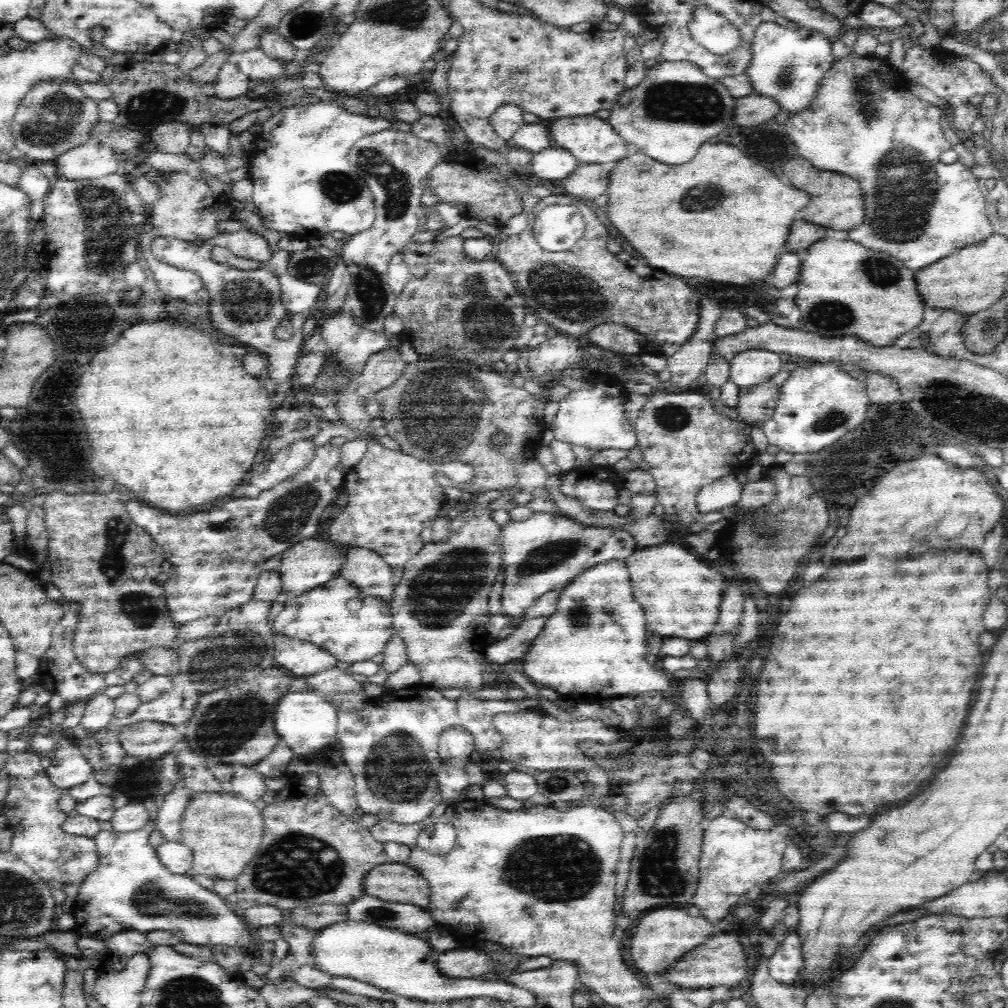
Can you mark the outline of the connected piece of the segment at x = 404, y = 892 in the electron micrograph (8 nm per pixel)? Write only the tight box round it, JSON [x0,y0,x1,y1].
[364,863,430,910]

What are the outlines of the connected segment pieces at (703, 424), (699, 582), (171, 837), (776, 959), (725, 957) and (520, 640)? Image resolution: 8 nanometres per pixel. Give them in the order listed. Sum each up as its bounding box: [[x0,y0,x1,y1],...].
[[633,391,758,530],[625,542,726,640],[158,788,197,841],[765,928,803,986],[664,934,748,989],[483,618,548,666]]

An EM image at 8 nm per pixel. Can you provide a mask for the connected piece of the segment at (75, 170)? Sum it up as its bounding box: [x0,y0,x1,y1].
[56,138,120,181]

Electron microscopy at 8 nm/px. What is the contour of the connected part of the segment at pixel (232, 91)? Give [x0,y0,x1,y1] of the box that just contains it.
[213,60,250,100]

